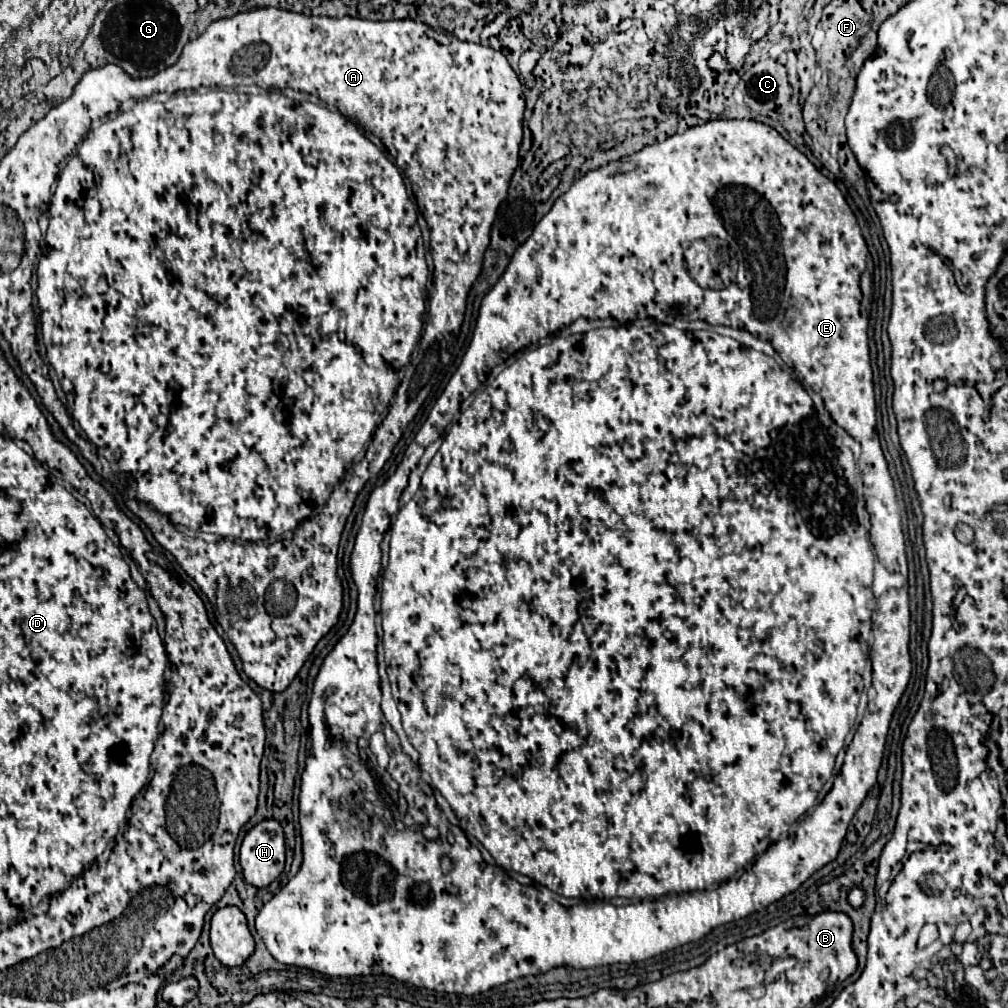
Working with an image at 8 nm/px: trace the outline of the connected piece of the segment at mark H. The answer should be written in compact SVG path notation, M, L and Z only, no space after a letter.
M265 819L255 825L241 843L243 877L253 887L267 887L285 865L285 835L277 821Z

